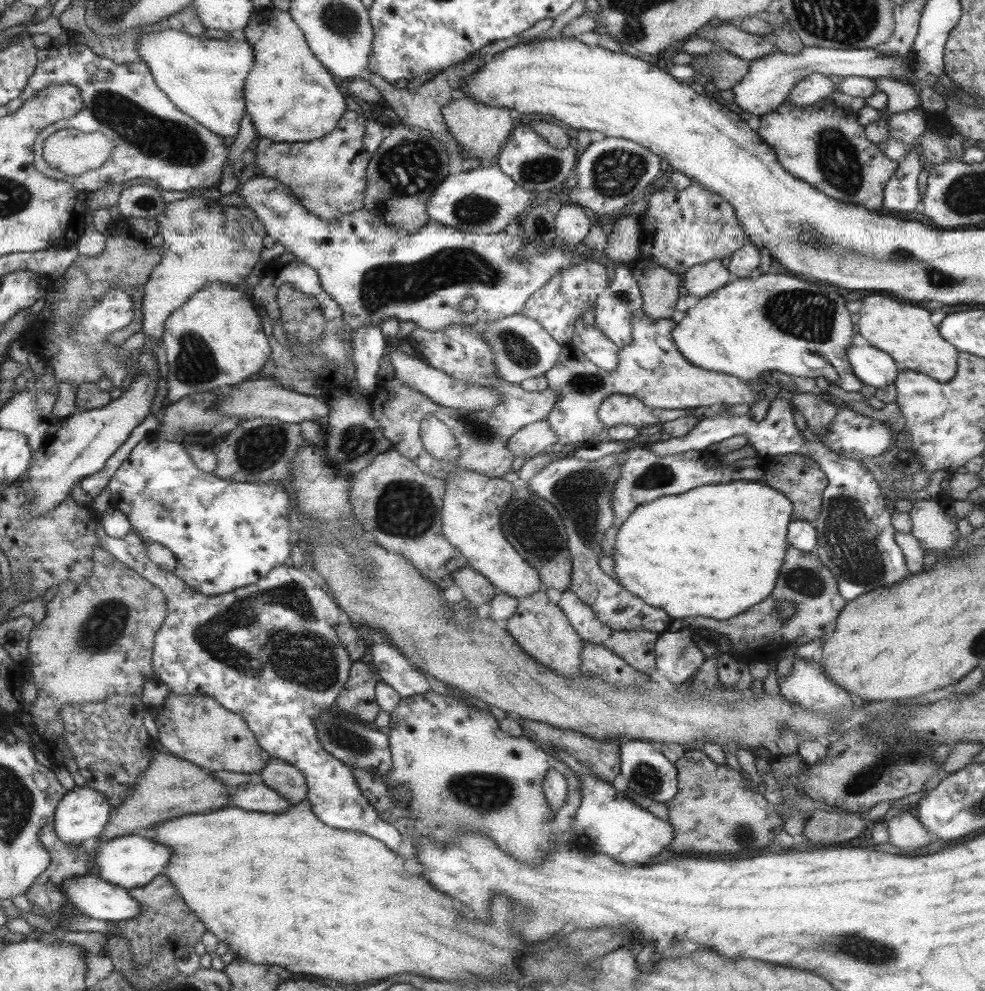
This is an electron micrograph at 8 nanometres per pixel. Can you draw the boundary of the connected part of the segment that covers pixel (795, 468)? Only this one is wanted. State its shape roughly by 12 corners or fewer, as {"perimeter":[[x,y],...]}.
{"perimeter":[[804,455],[763,461],[766,482],[793,501],[793,520],[821,514],[828,485],[821,465]]}

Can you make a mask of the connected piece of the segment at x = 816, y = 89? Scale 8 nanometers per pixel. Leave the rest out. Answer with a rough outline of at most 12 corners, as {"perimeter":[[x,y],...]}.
{"perimeter":[[810,74],[790,92],[789,102],[812,106],[838,90],[838,79]]}

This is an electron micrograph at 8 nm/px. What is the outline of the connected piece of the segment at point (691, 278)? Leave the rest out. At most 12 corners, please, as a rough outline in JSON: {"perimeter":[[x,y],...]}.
{"perimeter":[[714,259],[681,278],[688,294],[701,299],[729,283],[730,271]]}

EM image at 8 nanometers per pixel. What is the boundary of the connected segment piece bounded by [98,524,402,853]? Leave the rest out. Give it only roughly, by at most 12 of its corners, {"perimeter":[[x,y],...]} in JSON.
{"perimeter":[[130,527],[102,547],[153,582],[153,670],[238,713],[301,769],[326,825],[400,830],[318,740],[353,661],[304,572],[206,596]]}

